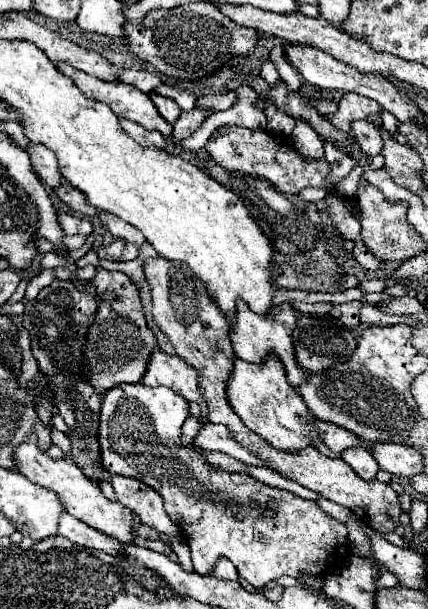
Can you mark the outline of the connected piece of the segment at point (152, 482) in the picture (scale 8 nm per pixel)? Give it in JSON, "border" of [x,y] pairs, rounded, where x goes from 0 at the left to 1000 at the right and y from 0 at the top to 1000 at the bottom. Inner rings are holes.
{"border":[[[339,631],[273,634],[238,649],[231,736],[241,772],[315,785],[381,814],[386,841],[432,877],[460,943],[488,943],[512,916],[535,916],[563,949],[600,966],[614,966],[657,946],[699,949],[703,939],[764,946],[769,933],[792,929],[797,936],[811,926],[820,910],[811,897],[811,864],[801,857],[759,844],[727,821],[624,798],[572,775],[530,775],[493,765],[474,745],[460,742],[451,726],[428,729],[423,722],[423,703],[442,683],[437,660],[400,637],[343,637]]]}

